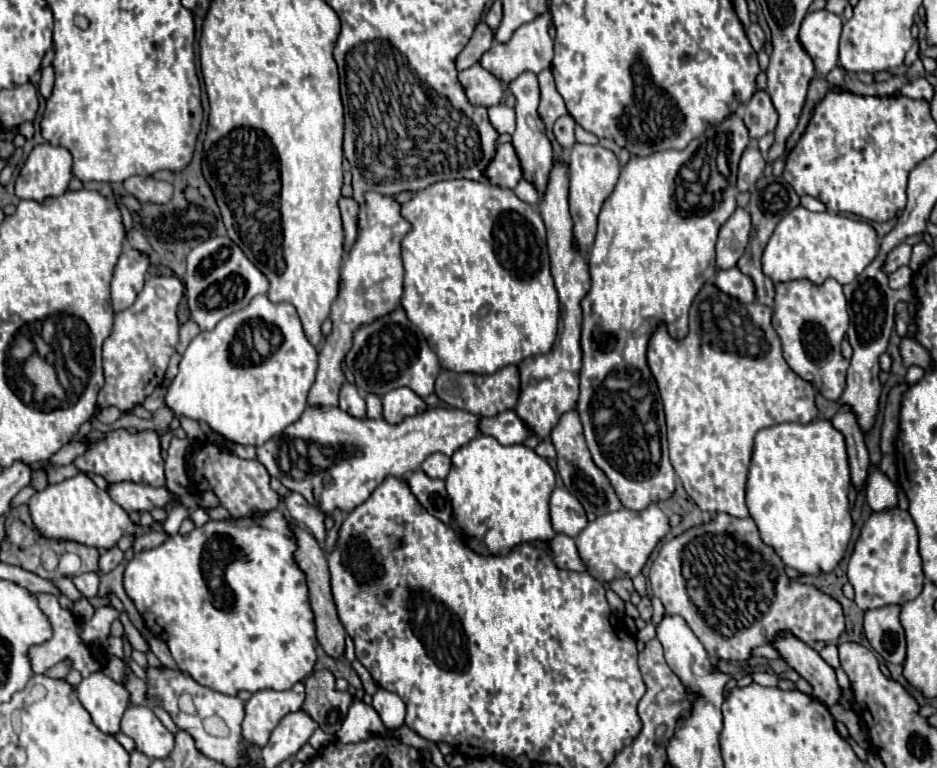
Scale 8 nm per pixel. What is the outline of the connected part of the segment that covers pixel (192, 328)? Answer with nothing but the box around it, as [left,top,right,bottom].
[180,321,200,347]

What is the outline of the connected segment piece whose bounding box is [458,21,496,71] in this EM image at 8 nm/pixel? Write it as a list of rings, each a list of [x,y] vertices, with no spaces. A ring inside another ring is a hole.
[[[484,21],[478,23],[478,29],[474,31],[474,37],[468,41],[466,49],[458,55],[458,71],[468,69],[480,61],[480,57],[492,47],[494,43],[494,29],[490,29]]]

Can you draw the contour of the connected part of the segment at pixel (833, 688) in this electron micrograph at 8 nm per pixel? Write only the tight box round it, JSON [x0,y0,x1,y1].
[774,633,842,707]

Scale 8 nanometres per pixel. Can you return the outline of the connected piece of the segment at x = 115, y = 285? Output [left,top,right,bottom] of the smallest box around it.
[110,249,150,311]

